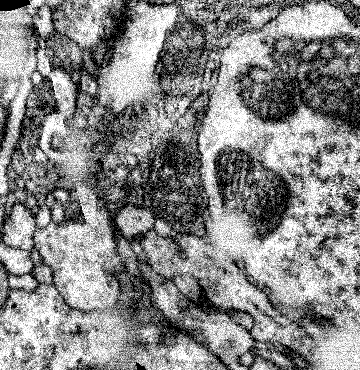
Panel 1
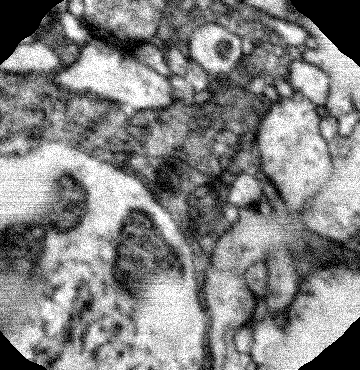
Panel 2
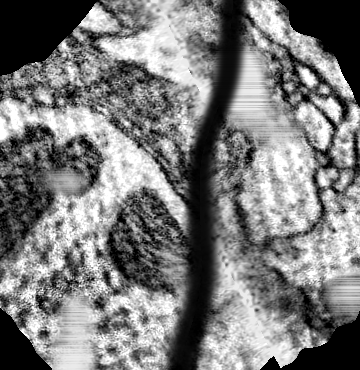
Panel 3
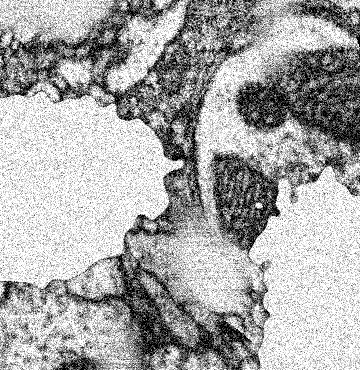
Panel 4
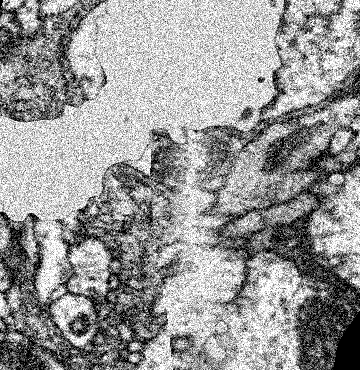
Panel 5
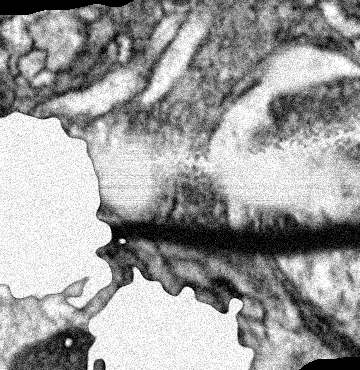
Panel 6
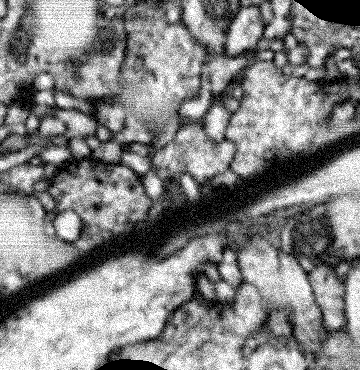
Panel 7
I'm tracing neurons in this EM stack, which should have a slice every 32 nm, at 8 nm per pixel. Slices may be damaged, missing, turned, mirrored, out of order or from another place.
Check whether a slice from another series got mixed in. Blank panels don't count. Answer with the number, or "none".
7

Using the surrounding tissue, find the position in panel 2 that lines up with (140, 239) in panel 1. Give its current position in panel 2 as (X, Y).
(257, 211)

